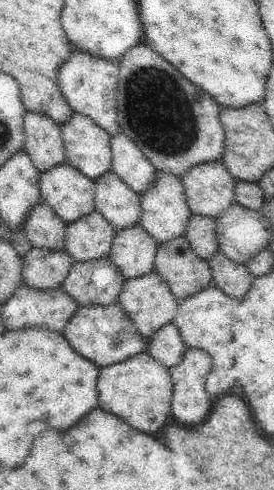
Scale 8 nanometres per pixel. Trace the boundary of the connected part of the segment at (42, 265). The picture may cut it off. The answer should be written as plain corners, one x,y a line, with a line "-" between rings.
32,248
23,257
23,285
30,289
46,291
63,285
75,261
65,248
42,249

